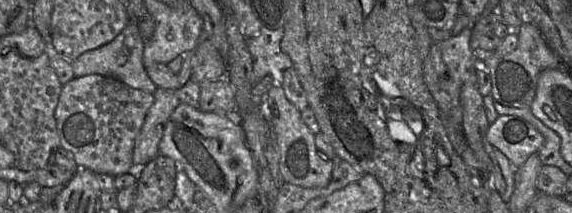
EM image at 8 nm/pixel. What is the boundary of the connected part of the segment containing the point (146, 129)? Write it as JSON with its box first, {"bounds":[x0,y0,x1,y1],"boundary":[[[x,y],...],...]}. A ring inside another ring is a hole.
{"bounds":[133,87,181,168],"boundary":[[[158,87],[153,95],[154,103],[135,138],[133,164],[137,168],[141,168],[160,154],[159,144],[164,127],[175,108],[181,103],[175,95],[175,89]]]}

